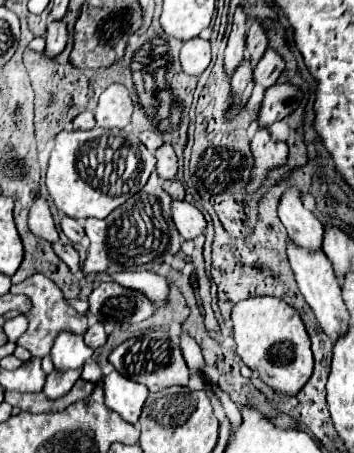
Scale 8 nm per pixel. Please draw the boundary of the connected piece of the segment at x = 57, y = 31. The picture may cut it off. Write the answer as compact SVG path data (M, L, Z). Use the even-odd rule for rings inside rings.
M53 20L49 26L47 26L47 46L45 46L45 54L49 58L57 56L63 52L65 44L67 44L67 24L65 20Z

